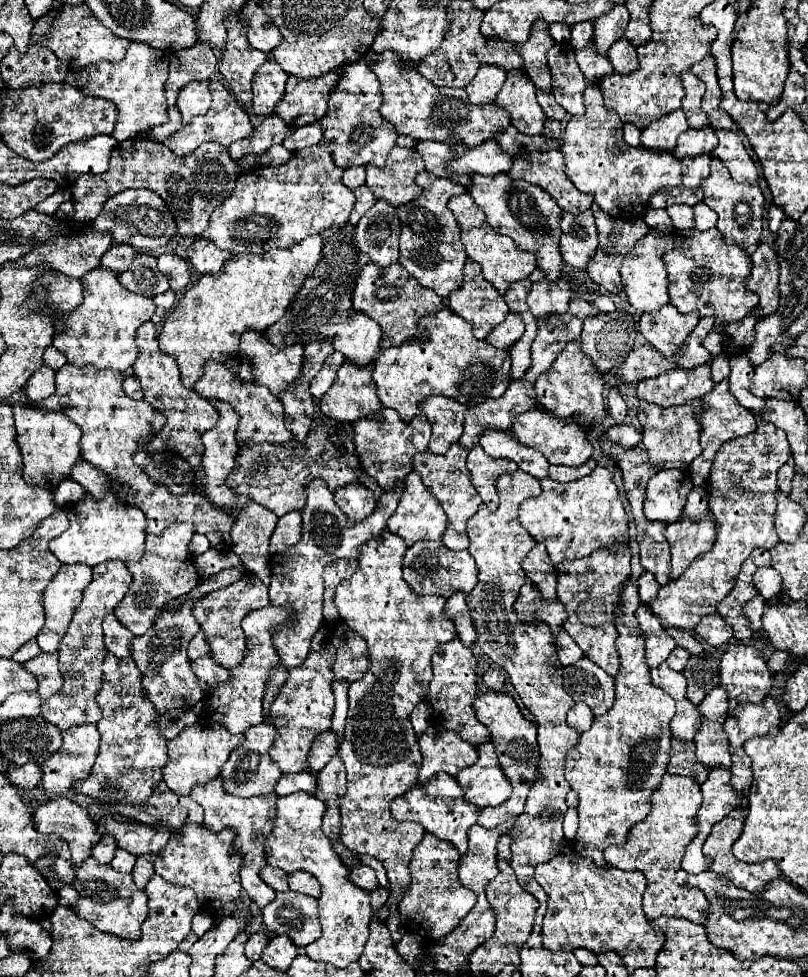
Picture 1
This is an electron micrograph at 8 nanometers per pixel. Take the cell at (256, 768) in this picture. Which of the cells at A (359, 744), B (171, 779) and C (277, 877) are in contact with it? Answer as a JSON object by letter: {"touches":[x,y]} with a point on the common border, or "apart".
{"A":"apart","B":{"touches":[232,752]},"C":"apart"}

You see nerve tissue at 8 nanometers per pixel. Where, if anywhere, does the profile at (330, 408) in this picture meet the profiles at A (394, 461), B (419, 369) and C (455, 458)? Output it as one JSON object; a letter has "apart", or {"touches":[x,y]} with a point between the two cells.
{"A":{"touches":[367,417]},"B":{"touches":[375,387]},"C":"apart"}

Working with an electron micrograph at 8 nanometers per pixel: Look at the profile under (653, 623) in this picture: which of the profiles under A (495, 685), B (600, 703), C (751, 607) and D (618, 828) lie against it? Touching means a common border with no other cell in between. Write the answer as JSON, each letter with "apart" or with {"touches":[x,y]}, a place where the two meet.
{"A":"apart","B":"apart","C":"apart","D":{"touches":[642,636]}}

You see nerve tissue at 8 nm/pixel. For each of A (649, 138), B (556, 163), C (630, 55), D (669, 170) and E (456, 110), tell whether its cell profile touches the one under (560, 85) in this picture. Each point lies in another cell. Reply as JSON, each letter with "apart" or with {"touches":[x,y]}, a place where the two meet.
{"A":"apart","B":"apart","C":"apart","D":{"touches":[583,103]},"E":"apart"}

